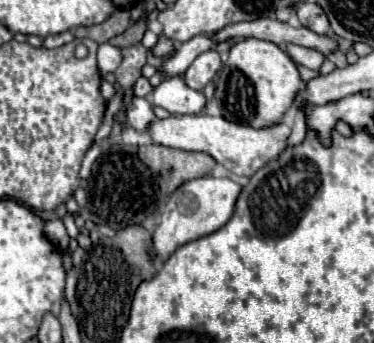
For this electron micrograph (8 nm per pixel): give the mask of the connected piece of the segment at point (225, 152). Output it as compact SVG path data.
M182 115L182 117L168 117L168 119L156 119L148 135L154 139L154 143L184 149L184 151L202 151L212 155L220 165L224 165L230 173L238 177L252 177L258 169L262 169L268 161L280 157L280 153L286 149L286 139L290 137L290 127L286 123L278 123L266 129L252 129L248 125L232 123L224 117L210 117L210 115Z

